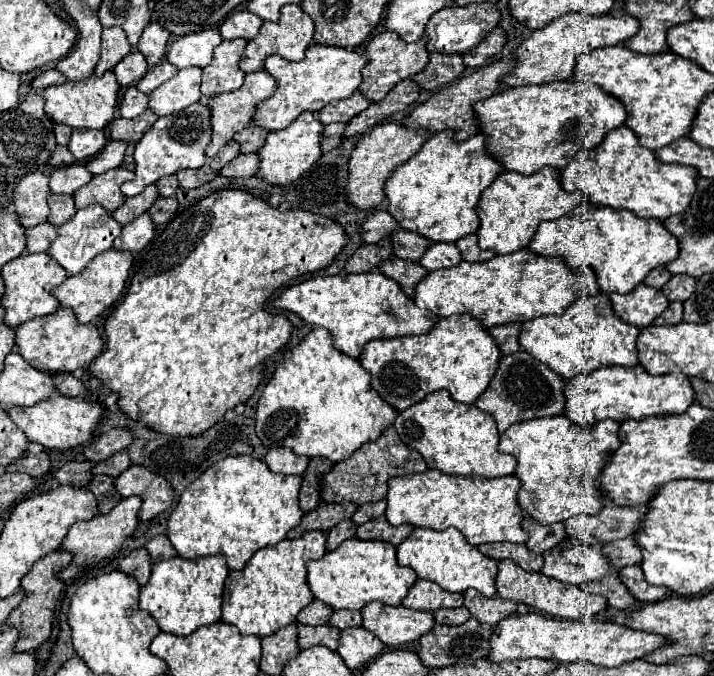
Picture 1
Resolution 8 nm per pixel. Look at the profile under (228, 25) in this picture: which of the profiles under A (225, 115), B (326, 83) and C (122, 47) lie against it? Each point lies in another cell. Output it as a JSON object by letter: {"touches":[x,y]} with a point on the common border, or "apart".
{"A":"apart","B":"apart","C":"apart"}

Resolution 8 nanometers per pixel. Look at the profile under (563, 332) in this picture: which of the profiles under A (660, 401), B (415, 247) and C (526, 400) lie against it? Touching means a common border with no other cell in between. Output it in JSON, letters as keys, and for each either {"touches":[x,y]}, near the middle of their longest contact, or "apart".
{"A":{"touches":[601,367]},"B":"apart","C":{"touches":[543,363]}}

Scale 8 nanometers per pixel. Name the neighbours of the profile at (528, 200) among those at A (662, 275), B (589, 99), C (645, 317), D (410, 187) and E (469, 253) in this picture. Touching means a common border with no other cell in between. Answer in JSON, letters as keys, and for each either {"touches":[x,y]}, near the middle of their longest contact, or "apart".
{"A":"apart","B":{"touches":[532,172]},"C":"apart","D":{"touches":[479,201]},"E":{"touches":[481,247]}}

